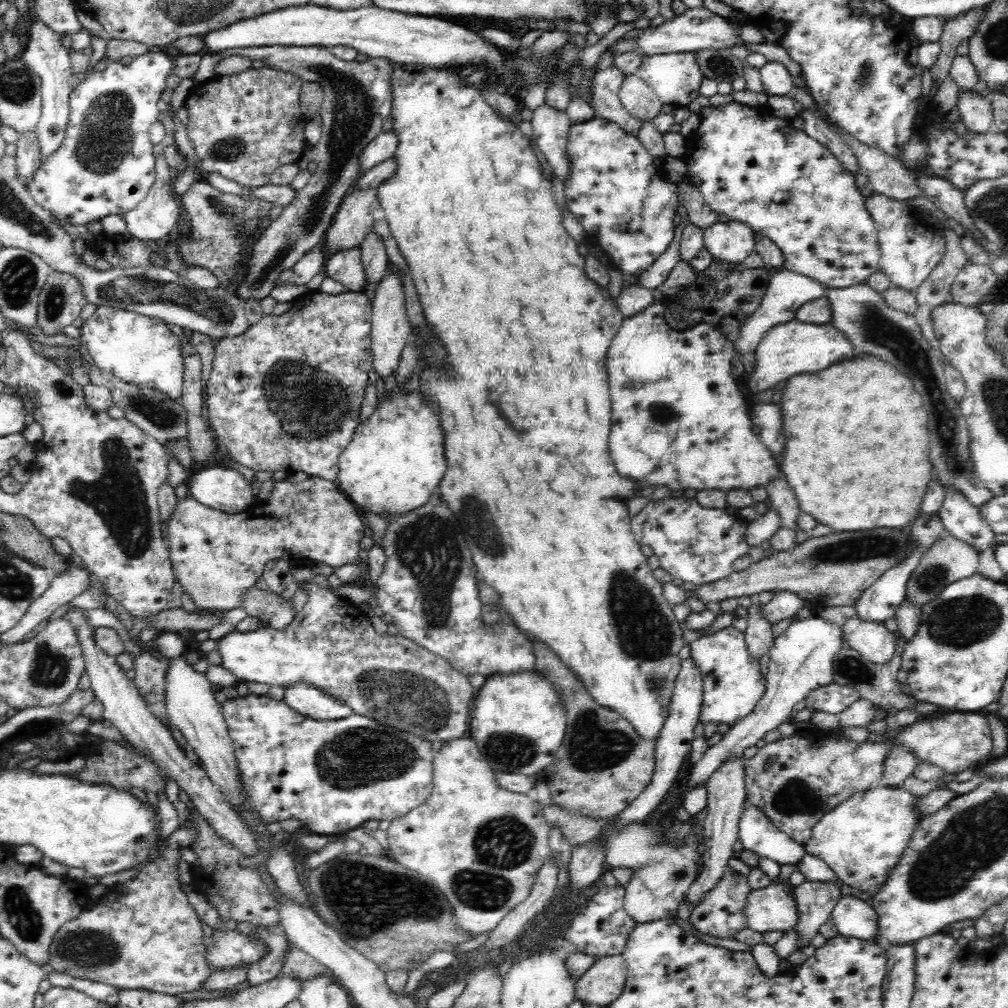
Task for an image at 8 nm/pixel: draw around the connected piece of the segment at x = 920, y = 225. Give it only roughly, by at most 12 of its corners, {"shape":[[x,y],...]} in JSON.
{"shape":[[872,192],[879,271],[914,291],[944,256],[943,233],[906,201]]}

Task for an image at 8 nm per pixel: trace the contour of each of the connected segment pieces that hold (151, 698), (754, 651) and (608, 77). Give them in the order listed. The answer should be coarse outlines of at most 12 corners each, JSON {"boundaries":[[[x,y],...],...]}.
{"boundaries":[[[145,649],[133,655],[133,685],[170,729],[168,665]],[[752,604],[744,644],[759,663],[775,638],[763,620],[761,606]],[[618,68],[596,71],[586,101],[594,116],[637,137],[643,122],[619,99]]]}

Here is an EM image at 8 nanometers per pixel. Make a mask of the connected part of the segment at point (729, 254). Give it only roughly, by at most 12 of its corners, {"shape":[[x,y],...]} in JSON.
{"shape":[[738,221],[702,229],[712,261],[740,264],[755,251],[755,232]]}

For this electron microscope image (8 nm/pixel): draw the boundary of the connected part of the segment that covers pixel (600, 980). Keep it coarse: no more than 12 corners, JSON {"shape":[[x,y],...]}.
{"shape":[[621,955],[598,958],[576,984],[584,1004],[610,1006],[624,992]]}

